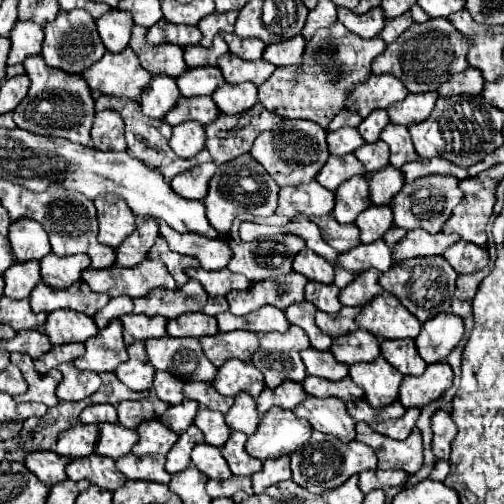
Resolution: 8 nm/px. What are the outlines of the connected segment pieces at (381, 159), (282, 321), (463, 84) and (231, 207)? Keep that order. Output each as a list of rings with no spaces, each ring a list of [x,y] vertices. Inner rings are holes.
[[[378,140],[374,144],[364,144],[354,154],[364,164],[366,172],[376,172],[376,170],[382,170],[390,164],[388,162],[390,160],[390,150],[382,140]]]
[[[262,306],[254,310],[254,314],[246,316],[234,316],[230,312],[222,312],[216,316],[216,320],[220,332],[250,330],[256,334],[268,334],[268,332],[286,332],[290,328],[284,312],[274,306]]]
[[[468,68],[460,74],[454,74],[452,80],[444,82],[438,90],[438,96],[446,98],[446,96],[454,96],[454,94],[480,94],[482,86],[484,86],[482,72],[476,68]]]
[[[250,154],[238,156],[230,162],[218,166],[218,172],[212,176],[212,180],[208,184],[208,196],[204,198],[206,218],[214,226],[214,230],[218,230],[218,234],[224,236],[224,234],[228,234],[236,216],[248,212],[254,206],[262,206],[272,194],[276,198],[278,190],[280,188],[270,178],[270,174],[266,174],[262,164],[258,164]]]

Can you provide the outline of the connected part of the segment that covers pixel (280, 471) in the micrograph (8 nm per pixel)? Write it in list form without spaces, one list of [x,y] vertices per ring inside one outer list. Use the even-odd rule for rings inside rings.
[[[280,456],[280,458],[270,458],[264,462],[264,468],[252,476],[252,488],[256,494],[262,494],[268,486],[290,480],[290,458]]]

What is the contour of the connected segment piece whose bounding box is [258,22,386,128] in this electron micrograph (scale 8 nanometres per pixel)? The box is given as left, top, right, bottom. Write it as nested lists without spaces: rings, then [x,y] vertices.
[[[336,22],[328,30],[318,30],[316,36],[306,42],[302,66],[276,68],[274,74],[258,86],[258,100],[266,110],[280,114],[282,118],[304,118],[328,128],[330,120],[344,108],[344,98],[356,82],[364,82],[372,72],[372,60],[382,54],[386,42],[380,38],[362,40],[348,32],[344,24]]]

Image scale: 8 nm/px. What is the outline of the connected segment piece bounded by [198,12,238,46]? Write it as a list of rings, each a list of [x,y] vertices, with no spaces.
[[[214,12],[214,14],[210,14],[210,16],[206,16],[206,18],[202,18],[202,22],[198,24],[198,28],[200,28],[200,32],[204,34],[204,38],[202,38],[202,46],[210,46],[210,42],[212,42],[212,38],[216,36],[216,34],[220,34],[220,32],[234,32],[234,22],[236,22],[236,12],[226,12],[226,14],[218,14],[218,12]]]

